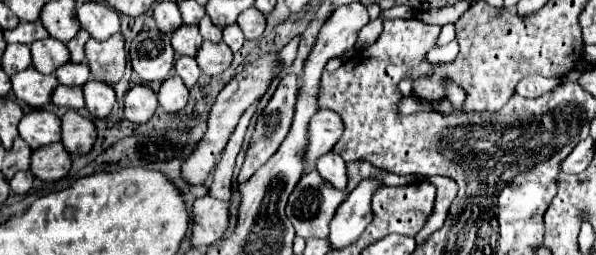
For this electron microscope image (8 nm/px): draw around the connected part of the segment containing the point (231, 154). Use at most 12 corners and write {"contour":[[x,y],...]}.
{"contour":[[258,101],[244,111],[216,167],[208,195],[230,199],[230,179],[250,117]]}

